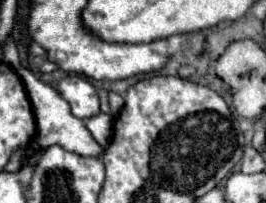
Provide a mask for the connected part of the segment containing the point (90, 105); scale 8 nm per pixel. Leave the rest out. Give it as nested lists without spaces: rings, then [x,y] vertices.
[[[65,76],[59,82],[59,94],[69,102],[71,112],[77,118],[91,118],[99,114],[99,96],[91,82],[87,82],[83,76]]]

